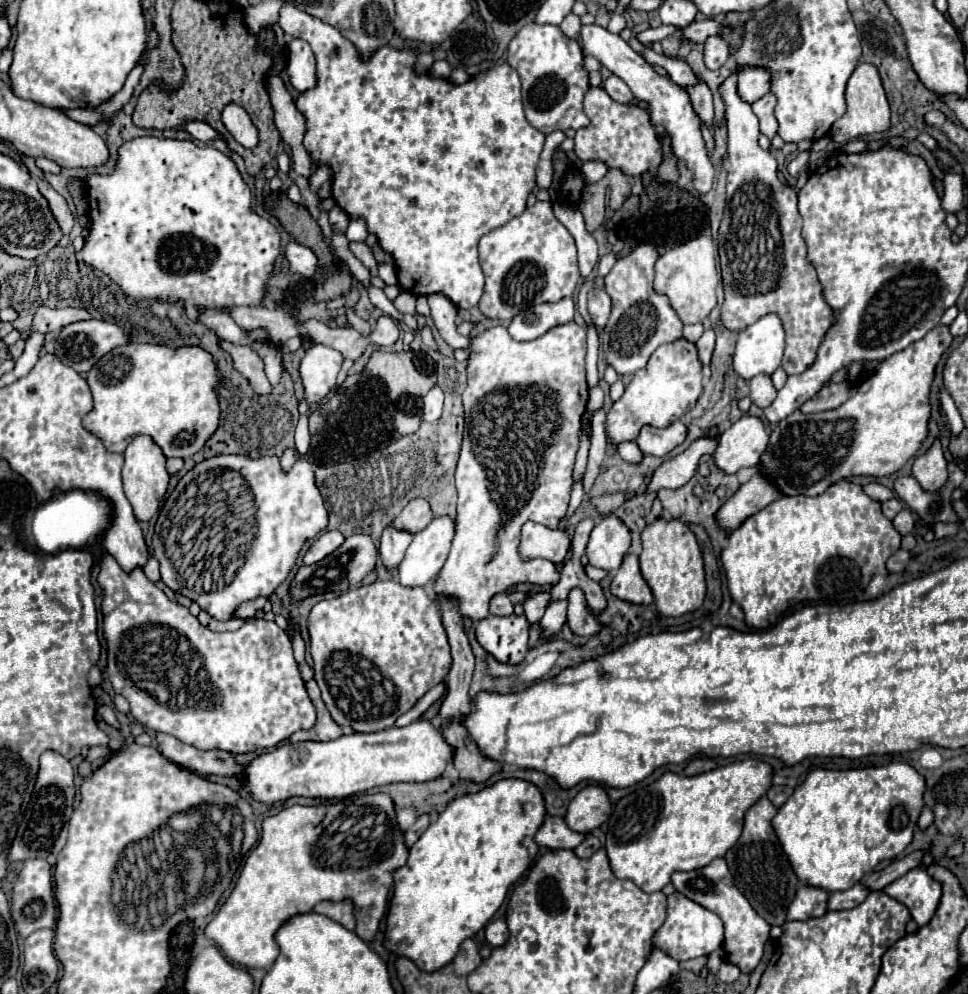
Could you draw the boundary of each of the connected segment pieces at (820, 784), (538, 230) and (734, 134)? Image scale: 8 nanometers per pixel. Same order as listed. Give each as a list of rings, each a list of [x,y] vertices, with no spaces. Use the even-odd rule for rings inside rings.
[[[889,763],[889,765],[883,765],[883,767],[867,767],[867,769],[847,769],[847,771],[829,771],[829,769],[815,769],[811,771],[805,781],[793,791],[793,795],[787,799],[787,803],[783,807],[779,807],[777,815],[773,817],[771,825],[783,845],[783,851],[785,855],[789,857],[789,863],[797,875],[797,879],[803,883],[803,885],[811,885],[811,887],[819,887],[827,893],[835,893],[835,891],[845,891],[849,887],[853,887],[855,883],[859,883],[863,879],[865,873],[871,873],[877,863],[881,861],[887,861],[887,859],[895,859],[897,855],[903,853],[903,849],[911,843],[913,839],[913,831],[915,831],[915,825],[917,825],[917,819],[919,819],[919,813],[923,809],[923,777],[907,763]]]
[[[537,201],[503,227],[483,235],[479,263],[485,275],[485,291],[477,307],[485,317],[499,321],[511,321],[527,307],[573,295],[581,277],[575,239],[553,215],[549,201]]]
[[[737,71],[721,85],[721,95],[725,101],[725,117],[729,129],[729,161],[727,161],[727,209],[725,221],[721,221],[719,231],[719,257],[725,285],[725,301],[721,307],[721,325],[729,331],[743,331],[755,321],[759,321],[767,313],[779,315],[785,335],[787,347],[783,355],[783,369],[787,375],[797,375],[807,371],[817,357],[819,343],[827,335],[827,331],[837,323],[831,305],[823,297],[823,287],[817,279],[817,271],[807,259],[807,247],[801,237],[801,215],[797,211],[797,193],[779,181],[777,177],[777,161],[769,151],[763,151],[757,143],[759,137],[759,121],[751,111],[749,103],[743,103],[735,91]]]

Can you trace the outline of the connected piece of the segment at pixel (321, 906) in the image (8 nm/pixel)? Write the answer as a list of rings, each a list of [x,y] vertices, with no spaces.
[[[343,899],[343,901],[321,901],[313,907],[315,913],[321,913],[337,923],[341,923],[345,929],[353,931],[355,929],[355,915],[353,915],[353,901],[351,899]]]

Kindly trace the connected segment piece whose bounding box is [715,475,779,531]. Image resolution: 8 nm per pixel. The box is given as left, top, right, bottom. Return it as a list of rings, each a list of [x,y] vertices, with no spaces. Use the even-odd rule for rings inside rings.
[[[753,475],[731,499],[725,501],[725,505],[715,513],[715,519],[721,529],[735,531],[747,517],[755,515],[777,497],[779,495],[775,495],[775,487],[771,487],[771,483],[763,483],[759,475]]]

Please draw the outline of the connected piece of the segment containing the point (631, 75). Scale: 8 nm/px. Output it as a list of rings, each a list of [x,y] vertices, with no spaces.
[[[583,25],[581,27],[581,45],[585,49],[585,53],[593,55],[601,65],[605,65],[613,75],[621,77],[629,89],[633,91],[633,95],[645,103],[649,103],[649,117],[651,117],[651,125],[659,127],[663,125],[667,135],[671,137],[671,149],[673,155],[677,157],[679,163],[683,163],[691,173],[693,173],[693,185],[697,189],[699,195],[705,195],[711,191],[713,187],[713,179],[715,179],[715,169],[711,165],[705,141],[701,137],[701,121],[697,117],[697,113],[691,107],[691,99],[685,87],[675,85],[669,77],[661,77],[657,75],[651,65],[639,55],[635,53],[619,35],[609,33],[607,29],[599,27],[599,25]]]

